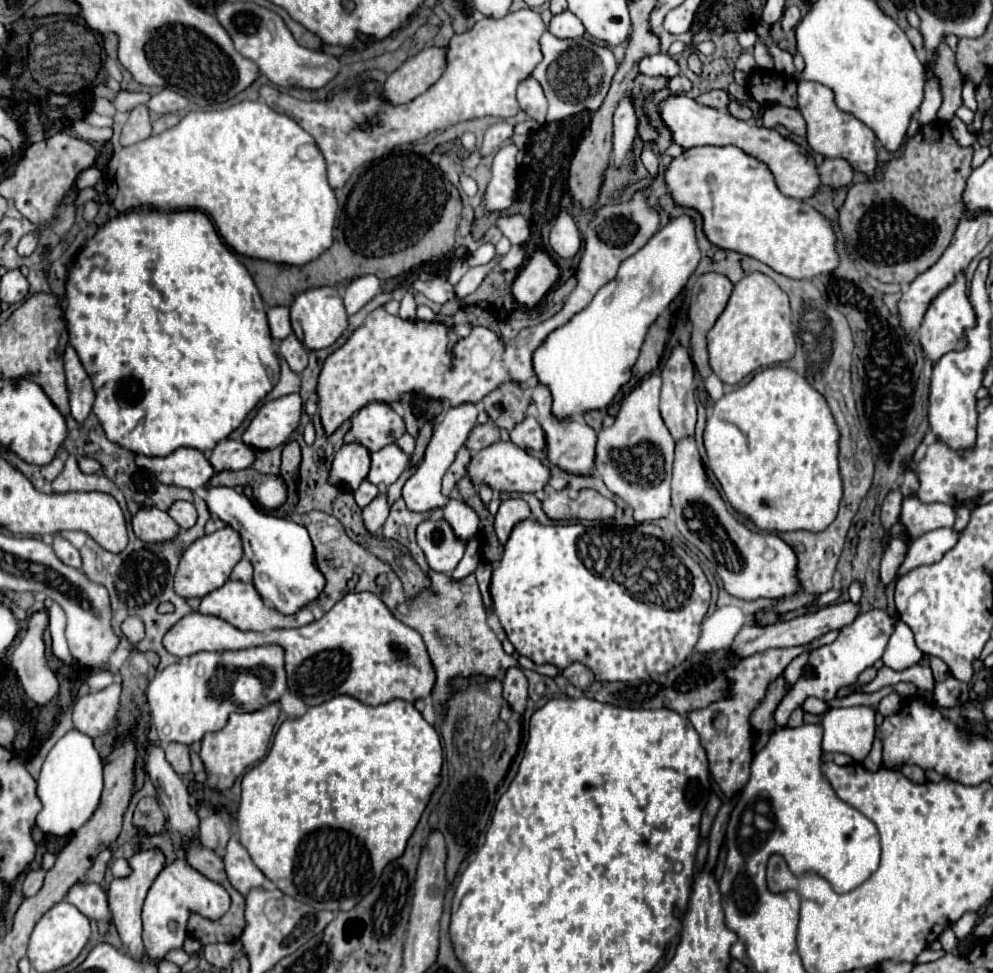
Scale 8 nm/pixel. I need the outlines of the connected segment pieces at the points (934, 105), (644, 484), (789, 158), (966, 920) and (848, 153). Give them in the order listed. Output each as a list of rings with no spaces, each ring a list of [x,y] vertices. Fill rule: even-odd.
[[[927,73],[927,83],[925,83],[925,97],[919,107],[919,123],[931,123],[931,119],[937,119],[937,111],[941,107],[941,91],[939,91],[939,81],[935,75]]]
[[[659,373],[647,375],[647,379],[633,387],[629,395],[625,395],[615,423],[597,431],[595,471],[615,495],[633,507],[637,523],[661,519],[671,509],[669,495],[675,441],[659,413],[659,387]]]
[[[671,95],[671,97],[667,97],[661,103],[661,117],[663,117],[665,125],[671,129],[673,141],[677,145],[683,145],[687,149],[701,147],[701,145],[719,145],[719,147],[735,145],[735,147],[743,149],[745,153],[757,157],[759,161],[767,163],[769,169],[775,175],[779,191],[783,191],[787,197],[809,199],[821,187],[821,179],[819,179],[819,171],[817,171],[815,159],[809,153],[805,153],[791,139],[779,135],[775,129],[759,127],[753,121],[735,119],[727,111],[719,111],[719,109],[713,109],[713,107],[699,105],[697,101],[685,97],[685,95],[677,95],[677,97]]]
[[[965,913],[959,921],[955,921],[951,927],[953,927],[953,931],[955,931],[955,937],[957,937],[957,941],[961,941],[961,939],[965,939],[971,931],[973,931],[973,925],[975,925],[975,921],[977,921],[977,915],[975,913]]]
[[[801,81],[799,83],[799,111],[807,121],[807,141],[815,153],[823,157],[843,155],[843,159],[851,159],[853,169],[859,169],[871,175],[877,167],[877,153],[875,153],[875,133],[861,123],[855,115],[841,111],[833,101],[833,91],[815,81]]]

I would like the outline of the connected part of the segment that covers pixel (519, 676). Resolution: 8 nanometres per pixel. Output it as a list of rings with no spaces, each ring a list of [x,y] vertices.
[[[509,667],[503,675],[503,697],[513,711],[523,713],[527,701],[527,677],[519,667]]]

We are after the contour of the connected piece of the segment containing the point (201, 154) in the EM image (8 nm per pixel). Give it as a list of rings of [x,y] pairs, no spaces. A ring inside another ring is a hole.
[[[241,101],[221,111],[187,113],[175,127],[123,147],[119,157],[111,157],[105,171],[105,183],[109,201],[119,213],[141,205],[163,211],[199,209],[207,213],[223,241],[233,251],[247,257],[305,265],[317,259],[333,243],[337,199],[327,183],[323,153],[297,121],[273,111],[261,101]]]

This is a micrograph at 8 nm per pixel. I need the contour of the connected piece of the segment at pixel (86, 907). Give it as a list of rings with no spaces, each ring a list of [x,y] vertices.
[[[75,883],[67,897],[65,897],[71,905],[75,905],[83,915],[87,915],[89,919],[97,919],[97,921],[105,921],[109,917],[109,909],[107,909],[107,895],[101,889],[101,885],[97,883]]]

